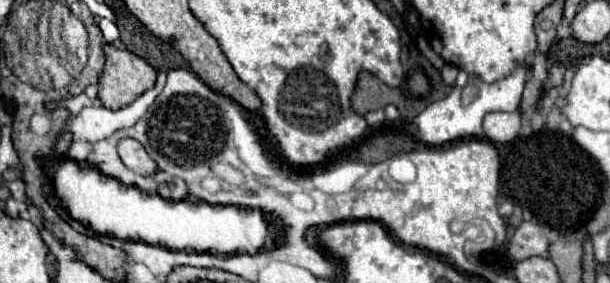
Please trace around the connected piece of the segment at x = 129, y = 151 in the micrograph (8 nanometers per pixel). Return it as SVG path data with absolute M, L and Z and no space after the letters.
M122 139L118 143L118 153L120 153L122 163L128 169L132 169L136 175L150 177L150 175L154 175L158 171L156 161L152 161L150 155L146 153L146 149L142 147L142 143L138 143L134 139Z

